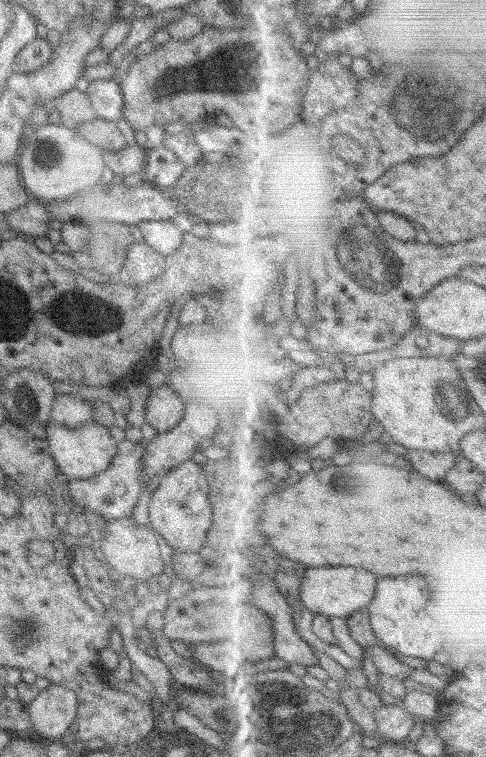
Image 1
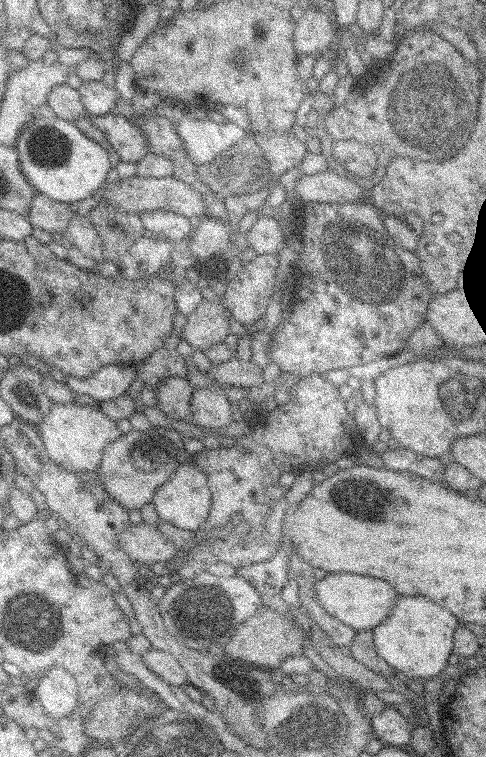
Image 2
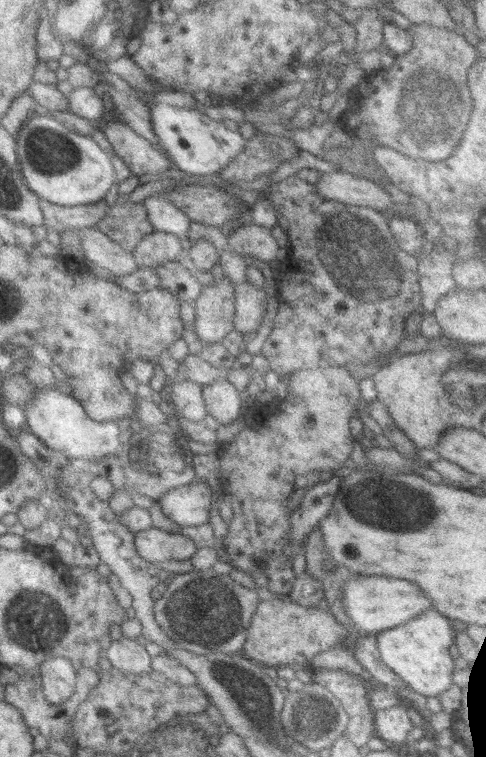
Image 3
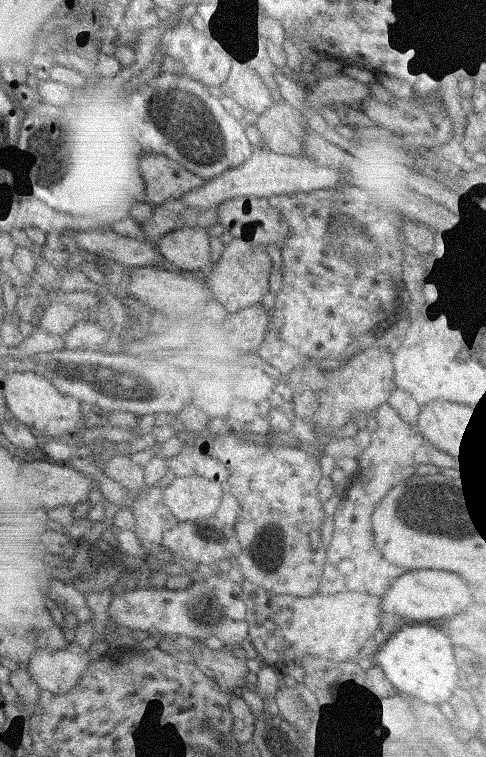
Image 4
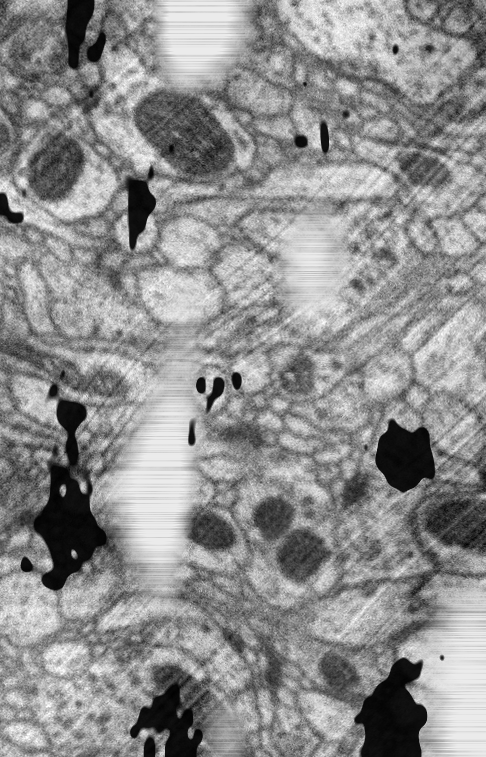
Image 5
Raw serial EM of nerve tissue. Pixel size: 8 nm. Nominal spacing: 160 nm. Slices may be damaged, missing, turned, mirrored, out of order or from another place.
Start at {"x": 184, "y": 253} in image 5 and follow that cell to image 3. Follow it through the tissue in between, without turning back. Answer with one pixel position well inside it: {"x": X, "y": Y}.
{"x": 157, "y": 248}

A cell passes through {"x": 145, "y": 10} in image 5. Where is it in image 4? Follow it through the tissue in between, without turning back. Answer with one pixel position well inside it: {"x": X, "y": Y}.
{"x": 112, "y": 11}

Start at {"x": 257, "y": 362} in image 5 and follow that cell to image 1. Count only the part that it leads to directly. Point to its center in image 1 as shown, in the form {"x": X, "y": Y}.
{"x": 170, "y": 449}

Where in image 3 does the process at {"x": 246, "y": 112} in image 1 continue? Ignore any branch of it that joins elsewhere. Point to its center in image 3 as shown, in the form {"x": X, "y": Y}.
{"x": 234, "y": 48}

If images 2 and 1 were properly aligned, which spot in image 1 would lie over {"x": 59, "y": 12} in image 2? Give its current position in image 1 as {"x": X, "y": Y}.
{"x": 59, "y": 21}

